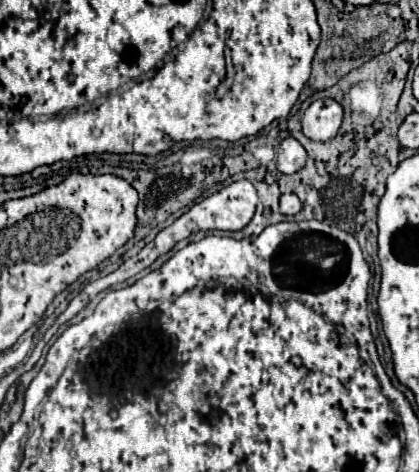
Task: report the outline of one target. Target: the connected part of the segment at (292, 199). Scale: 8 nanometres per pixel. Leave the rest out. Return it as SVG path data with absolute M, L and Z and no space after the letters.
M286 193L280 197L280 213L282 215L296 215L296 213L300 213L300 209L302 209L302 203L294 193Z

